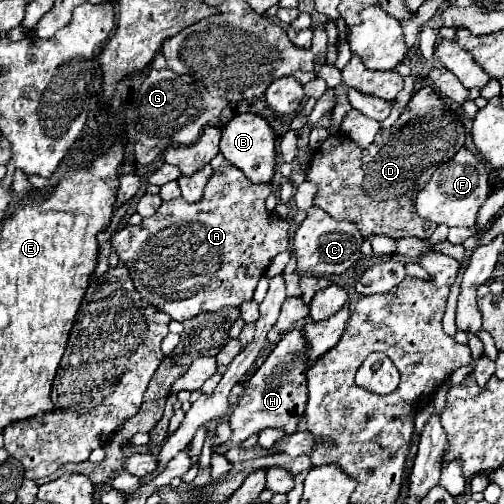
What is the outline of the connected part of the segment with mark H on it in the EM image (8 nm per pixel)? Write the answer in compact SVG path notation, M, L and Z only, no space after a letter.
M299 328L291 330L281 338L281 342L273 348L273 352L267 356L267 360L255 370L255 374L247 382L245 396L235 406L229 426L233 430L231 438L219 448L221 454L227 450L239 446L243 440L247 440L253 432L263 428L277 428L285 430L287 434L293 434L305 414L307 404L307 342L303 338L303 332Z

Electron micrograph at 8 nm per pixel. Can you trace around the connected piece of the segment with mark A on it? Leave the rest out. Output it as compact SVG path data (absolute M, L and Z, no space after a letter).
M227 166L225 172L215 172L209 178L203 200L189 204L179 196L163 202L161 208L151 218L143 218L139 226L125 226L115 232L111 246L129 268L137 292L177 322L191 320L203 312L217 312L225 306L241 306L241 302L253 298L257 282L273 256L289 250L289 220L265 208L269 194L269 184L253 184L239 168Z

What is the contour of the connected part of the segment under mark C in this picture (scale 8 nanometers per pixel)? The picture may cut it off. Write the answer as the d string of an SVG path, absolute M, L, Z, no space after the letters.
M313 206L307 210L307 218L301 222L293 236L293 244L297 248L297 270L311 276L333 276L343 274L361 258L361 246L365 238L361 236L355 222L349 220L333 220L327 212Z

